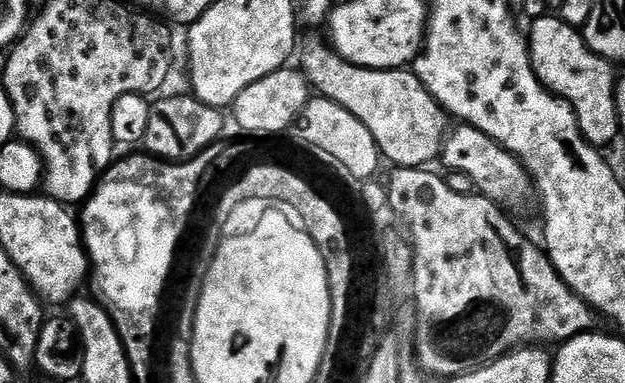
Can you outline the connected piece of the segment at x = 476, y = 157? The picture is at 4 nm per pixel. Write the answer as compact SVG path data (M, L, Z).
M459 123L457 127L455 132L453 129L447 135L443 143L441 163L446 163L454 172L463 172L464 175L471 176L475 184L473 187L499 206L510 209L524 203L530 196L530 188L532 192L532 177L522 165L522 161L507 148L502 148L492 138L488 138L488 134L476 130L470 124Z

